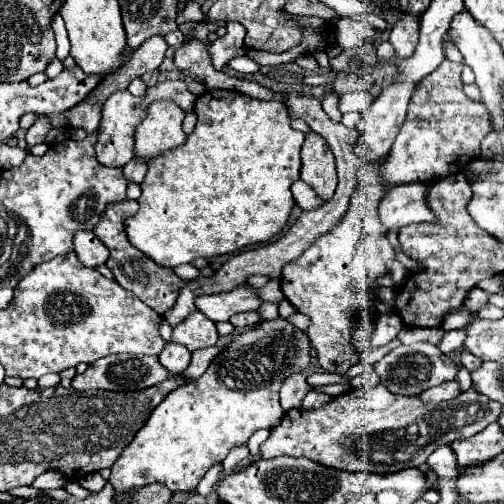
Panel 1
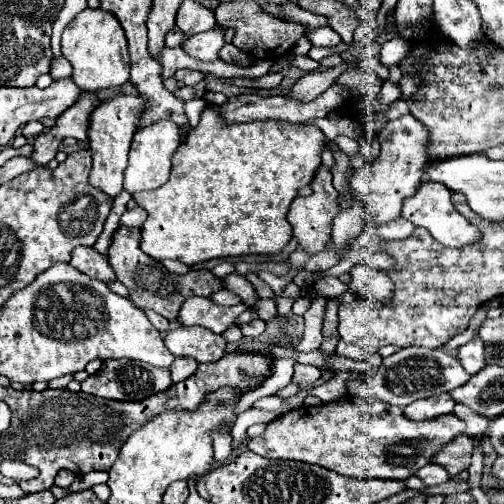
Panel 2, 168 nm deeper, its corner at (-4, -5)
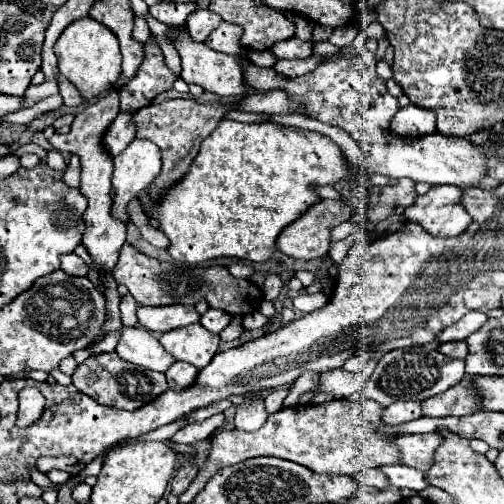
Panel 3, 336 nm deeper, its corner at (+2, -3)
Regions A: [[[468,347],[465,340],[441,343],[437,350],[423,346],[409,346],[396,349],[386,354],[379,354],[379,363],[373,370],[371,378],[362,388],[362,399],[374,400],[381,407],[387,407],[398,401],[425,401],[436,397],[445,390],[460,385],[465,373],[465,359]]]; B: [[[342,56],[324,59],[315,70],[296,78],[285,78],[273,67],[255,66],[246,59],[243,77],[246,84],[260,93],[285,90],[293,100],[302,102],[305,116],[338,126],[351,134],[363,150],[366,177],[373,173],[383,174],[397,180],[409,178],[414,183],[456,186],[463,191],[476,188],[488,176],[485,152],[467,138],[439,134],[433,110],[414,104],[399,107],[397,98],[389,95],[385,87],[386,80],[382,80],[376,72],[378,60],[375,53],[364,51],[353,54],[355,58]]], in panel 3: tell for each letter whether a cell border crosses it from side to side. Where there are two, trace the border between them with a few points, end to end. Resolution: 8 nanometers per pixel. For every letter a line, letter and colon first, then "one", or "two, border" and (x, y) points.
A: two, border (437, 350), (449, 357), (460, 358), (464, 361)
B: two, border (399, 107), (389, 121), (388, 130), (391, 134), (400, 137), (420, 137), (435, 130)

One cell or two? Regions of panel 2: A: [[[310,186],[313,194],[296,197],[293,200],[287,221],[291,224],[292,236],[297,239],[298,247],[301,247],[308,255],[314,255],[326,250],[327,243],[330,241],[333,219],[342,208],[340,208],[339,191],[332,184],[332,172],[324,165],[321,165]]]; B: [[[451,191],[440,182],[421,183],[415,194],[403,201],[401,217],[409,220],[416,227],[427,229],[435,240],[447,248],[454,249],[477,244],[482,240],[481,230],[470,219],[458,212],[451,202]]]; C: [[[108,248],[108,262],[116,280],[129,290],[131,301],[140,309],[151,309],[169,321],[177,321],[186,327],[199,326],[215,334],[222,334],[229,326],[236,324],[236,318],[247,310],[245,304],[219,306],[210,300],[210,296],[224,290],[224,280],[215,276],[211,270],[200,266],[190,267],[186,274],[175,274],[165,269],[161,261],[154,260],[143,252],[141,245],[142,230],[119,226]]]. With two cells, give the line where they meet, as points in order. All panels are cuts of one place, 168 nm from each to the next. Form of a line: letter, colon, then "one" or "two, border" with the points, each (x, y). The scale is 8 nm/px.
A: one
B: one
C: two, border (209, 297), (198, 295), (189, 297), (180, 306), (175, 316), (176, 319)

